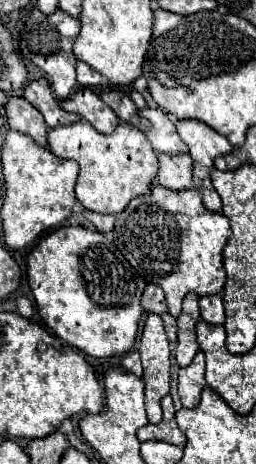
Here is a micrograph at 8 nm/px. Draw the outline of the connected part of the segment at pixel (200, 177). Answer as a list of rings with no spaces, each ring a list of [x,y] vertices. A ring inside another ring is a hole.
[[[179,119],[175,125],[179,137],[189,147],[189,155],[193,159],[193,183],[203,195],[203,205],[211,211],[221,211],[221,197],[211,185],[209,171],[215,157],[233,151],[231,143],[215,129],[197,119]]]

